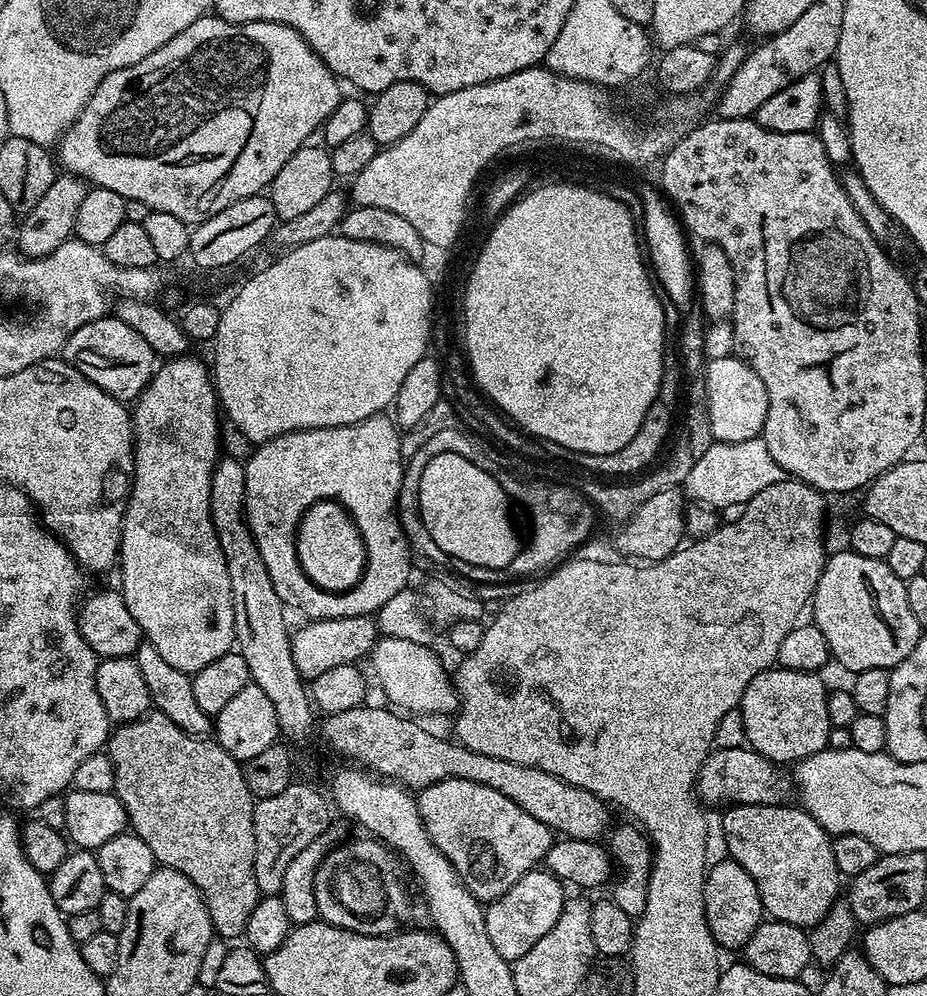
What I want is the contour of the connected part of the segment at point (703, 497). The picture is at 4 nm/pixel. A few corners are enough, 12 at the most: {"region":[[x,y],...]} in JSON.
{"region":[[762,438],[713,442],[682,488],[725,510],[785,478]]}

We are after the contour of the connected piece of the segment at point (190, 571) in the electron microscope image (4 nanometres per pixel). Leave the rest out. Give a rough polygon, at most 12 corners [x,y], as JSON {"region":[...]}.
{"region":[[209,365],[131,409],[118,588],[170,666],[233,651]]}

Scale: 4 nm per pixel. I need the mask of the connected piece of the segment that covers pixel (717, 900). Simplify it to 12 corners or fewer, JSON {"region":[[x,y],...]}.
{"region":[[723,858],[704,877],[721,949],[743,949],[766,913],[754,878]]}

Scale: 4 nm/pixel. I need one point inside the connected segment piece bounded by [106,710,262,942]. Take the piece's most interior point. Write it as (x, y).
(185, 796)

